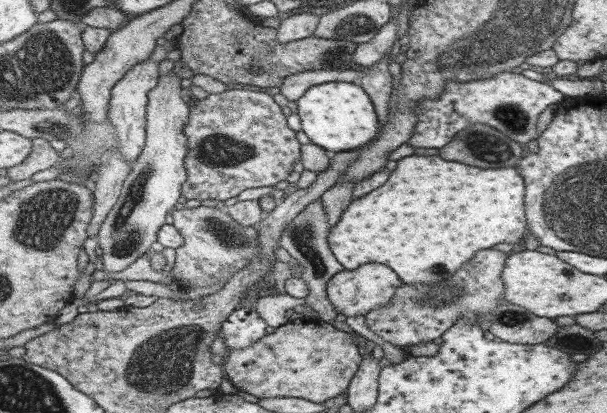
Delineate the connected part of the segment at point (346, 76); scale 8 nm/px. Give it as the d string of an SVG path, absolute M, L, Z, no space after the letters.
M313 69L312 71L302 71L281 80L278 93L284 95L287 101L296 101L311 85L319 83L337 82L357 82L359 72L355 70L338 69Z

